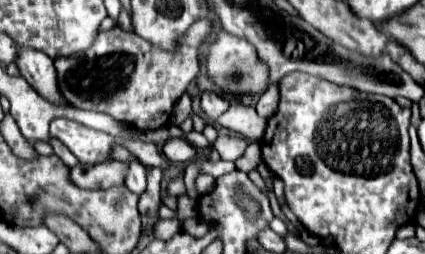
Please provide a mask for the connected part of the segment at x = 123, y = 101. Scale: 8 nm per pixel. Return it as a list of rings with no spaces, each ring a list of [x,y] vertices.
[[[198,20],[190,32],[180,40],[176,54],[160,54],[154,46],[148,46],[132,32],[124,32],[120,26],[100,32],[94,46],[86,50],[80,60],[56,58],[56,72],[62,96],[76,108],[110,114],[112,118],[132,124],[138,130],[158,130],[172,120],[172,110],[180,94],[198,76],[200,46],[212,32],[210,20]]]

